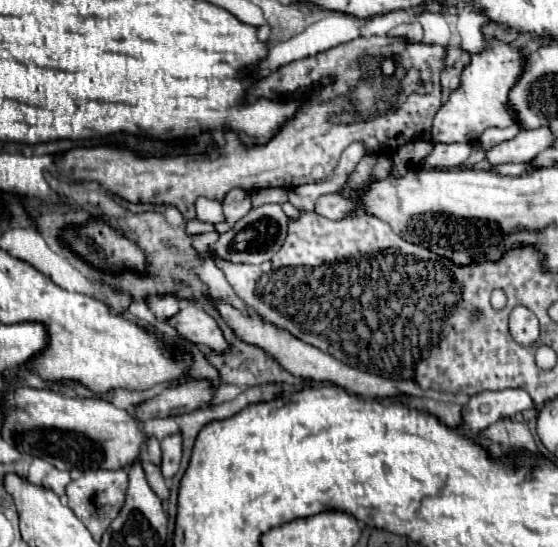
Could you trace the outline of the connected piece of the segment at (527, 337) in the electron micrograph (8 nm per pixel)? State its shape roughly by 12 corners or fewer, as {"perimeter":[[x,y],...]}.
{"perimeter":[[526,306],[510,314],[510,334],[520,346],[534,346],[538,318]]}

